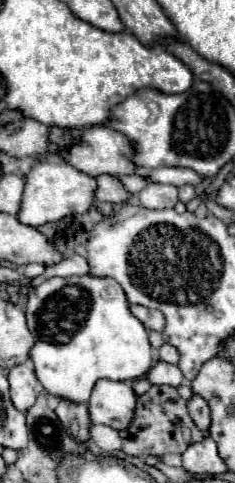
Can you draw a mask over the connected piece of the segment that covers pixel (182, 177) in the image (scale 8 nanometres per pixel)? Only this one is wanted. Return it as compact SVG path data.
M137 168L139 176L149 176L153 182L161 182L161 184L173 184L173 186L197 186L201 184L205 178L199 176L193 170L187 168L157 168L157 170L149 170L149 168Z

